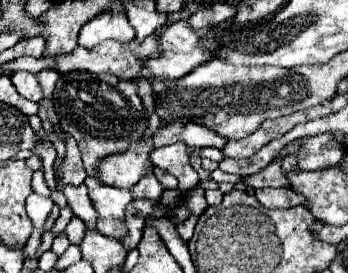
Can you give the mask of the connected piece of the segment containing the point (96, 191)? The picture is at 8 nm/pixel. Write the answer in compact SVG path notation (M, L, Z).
M86 177L86 187L90 191L90 199L98 211L98 225L100 233L108 233L108 237L126 237L126 219L124 211L134 199L128 189L118 189L104 185L100 181L92 181L92 177Z

